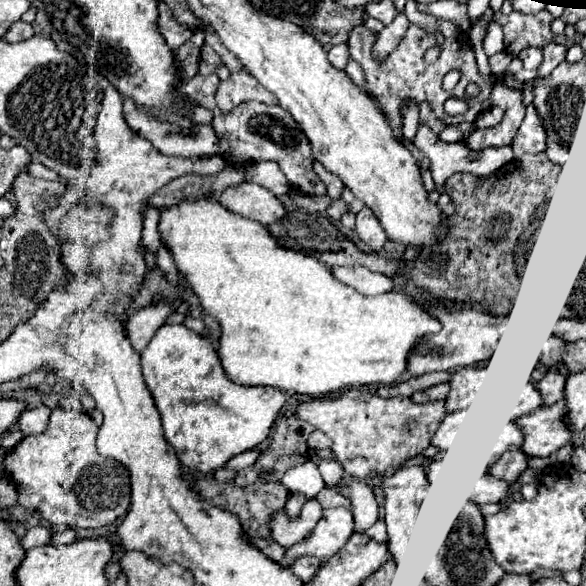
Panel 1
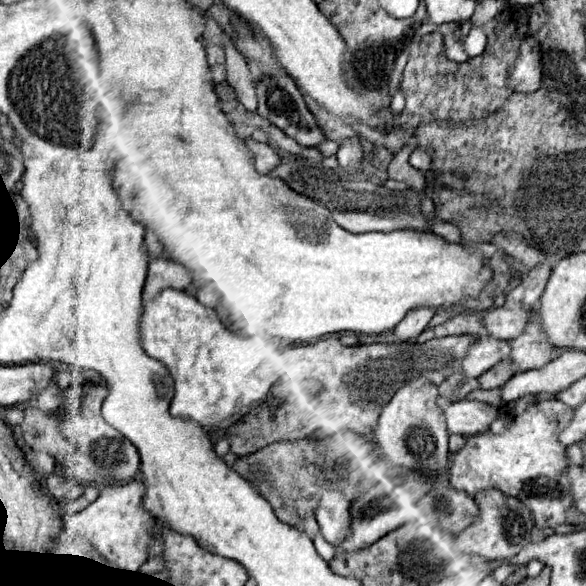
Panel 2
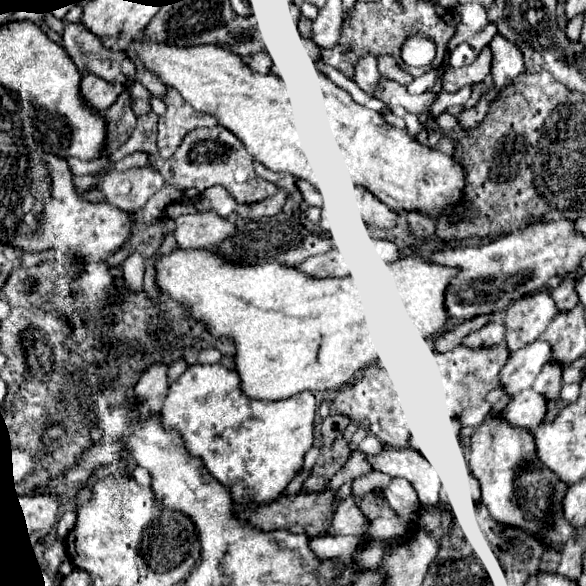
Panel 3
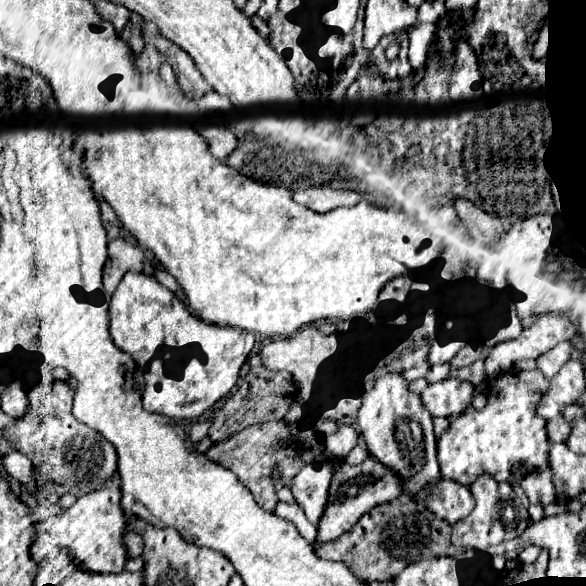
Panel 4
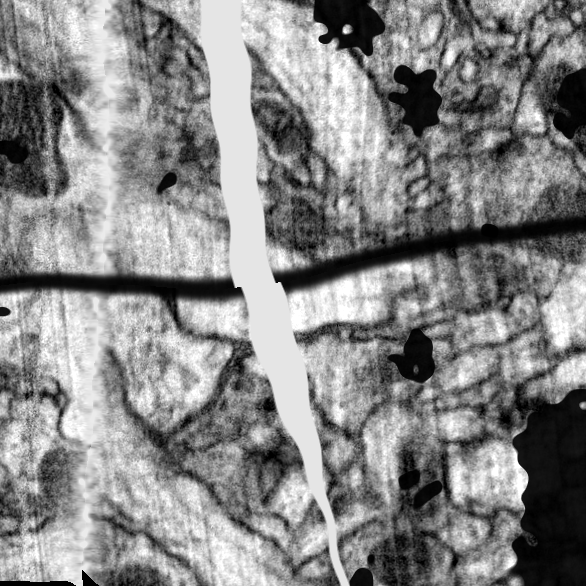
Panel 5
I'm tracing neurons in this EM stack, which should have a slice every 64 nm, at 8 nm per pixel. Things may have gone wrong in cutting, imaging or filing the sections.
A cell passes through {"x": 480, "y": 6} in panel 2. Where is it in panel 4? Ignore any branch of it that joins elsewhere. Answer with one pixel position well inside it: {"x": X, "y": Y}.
{"x": 431, "y": 10}

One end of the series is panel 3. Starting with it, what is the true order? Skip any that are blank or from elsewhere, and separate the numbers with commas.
3, 1, 5, 4, 2

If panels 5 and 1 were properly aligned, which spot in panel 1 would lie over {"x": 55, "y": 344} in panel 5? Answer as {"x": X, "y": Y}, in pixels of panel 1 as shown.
{"x": 94, "y": 364}

